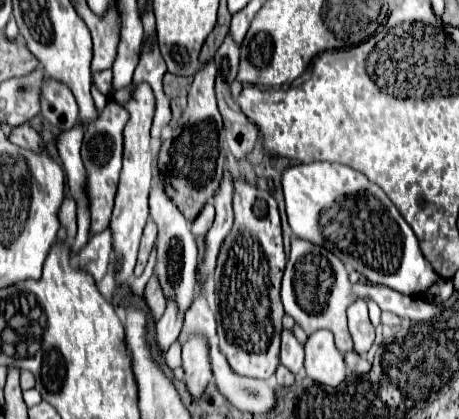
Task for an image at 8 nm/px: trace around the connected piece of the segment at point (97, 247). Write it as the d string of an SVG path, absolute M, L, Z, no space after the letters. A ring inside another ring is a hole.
M109 228L101 234L95 234L79 252L79 268L89 272L95 282L99 282L107 268L109 268L109 262L111 262L111 250L113 250L113 244L111 244L111 232Z

